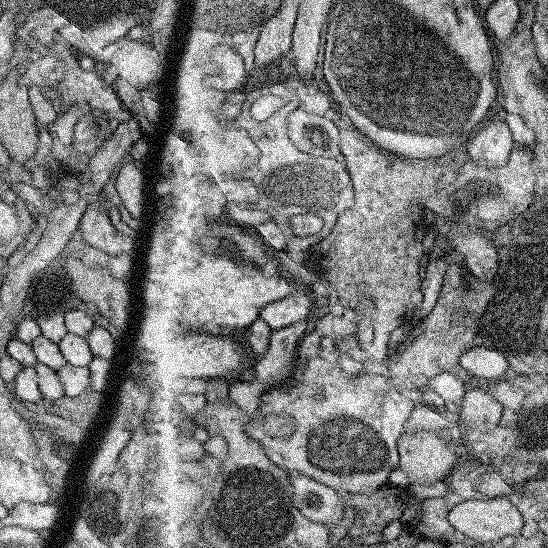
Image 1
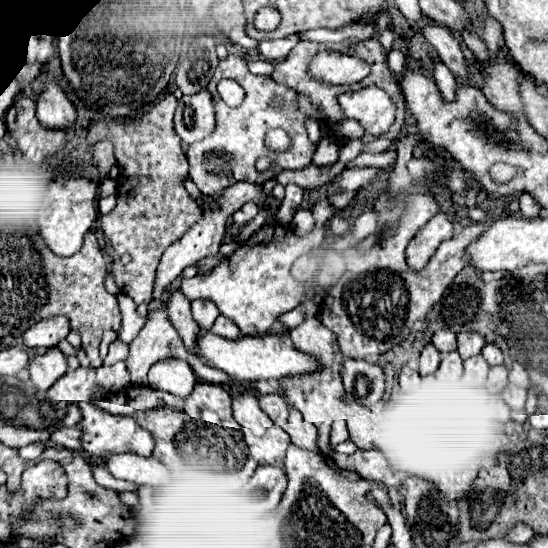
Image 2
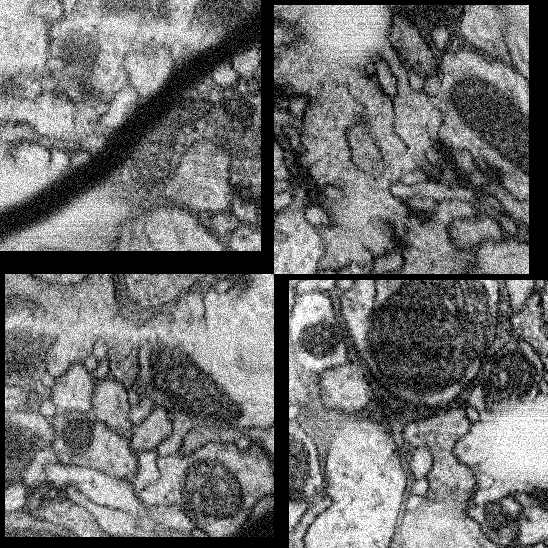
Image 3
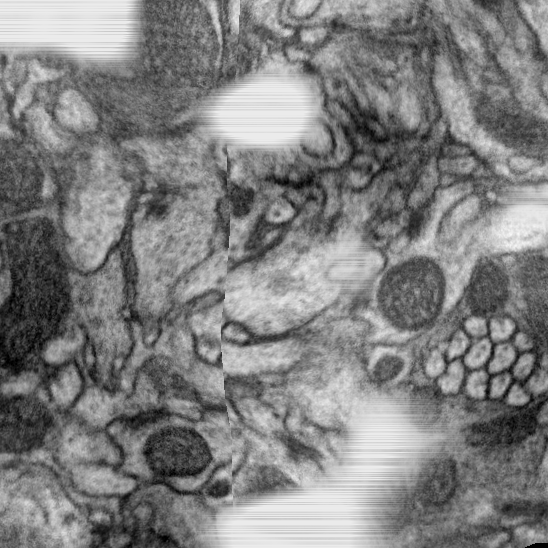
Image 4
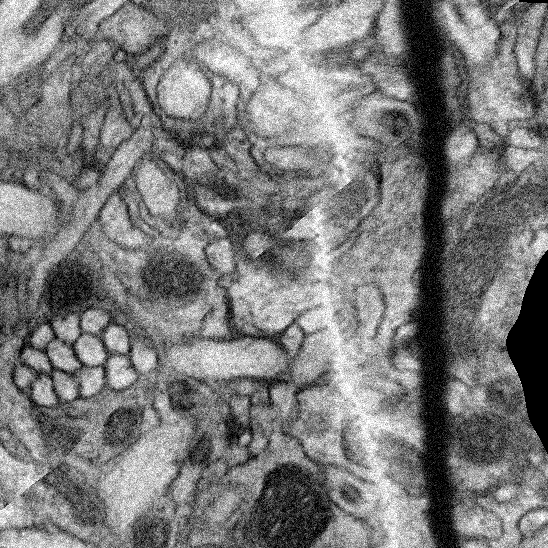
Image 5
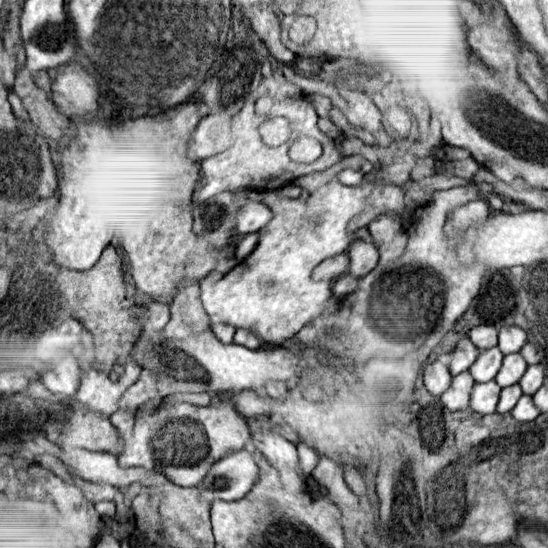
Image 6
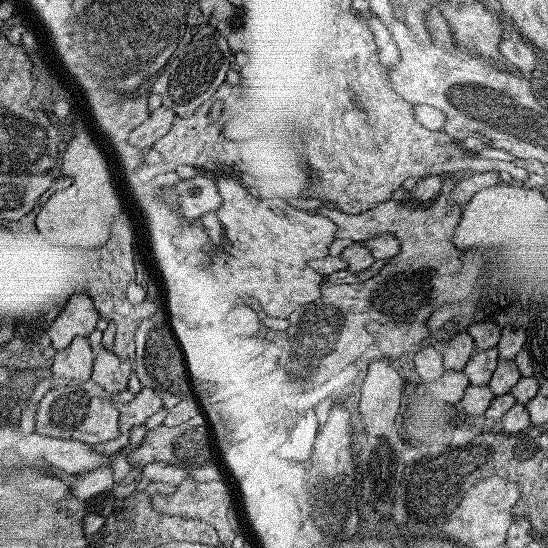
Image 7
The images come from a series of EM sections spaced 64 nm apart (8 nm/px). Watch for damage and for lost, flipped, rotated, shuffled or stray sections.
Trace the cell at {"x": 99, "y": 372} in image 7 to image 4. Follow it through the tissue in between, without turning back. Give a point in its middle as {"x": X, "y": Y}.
{"x": 96, "y": 407}

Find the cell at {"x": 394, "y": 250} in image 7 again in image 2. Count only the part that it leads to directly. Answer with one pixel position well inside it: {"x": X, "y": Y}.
{"x": 338, "y": 227}

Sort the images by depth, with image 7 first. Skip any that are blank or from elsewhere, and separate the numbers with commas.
7, 3, 6, 4, 2, 5, 1

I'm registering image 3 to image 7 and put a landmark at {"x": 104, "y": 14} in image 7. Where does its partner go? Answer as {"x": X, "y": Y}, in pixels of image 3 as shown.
{"x": 407, "y": 312}

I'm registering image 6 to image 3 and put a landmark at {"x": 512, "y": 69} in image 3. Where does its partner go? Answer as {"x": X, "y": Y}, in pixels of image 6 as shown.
{"x": 516, "y": 76}

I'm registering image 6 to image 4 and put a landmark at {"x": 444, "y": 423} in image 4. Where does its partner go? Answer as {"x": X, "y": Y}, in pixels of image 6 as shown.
{"x": 454, "y": 441}

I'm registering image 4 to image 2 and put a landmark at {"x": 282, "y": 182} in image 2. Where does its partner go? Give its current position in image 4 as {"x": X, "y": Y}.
{"x": 323, "y": 185}

